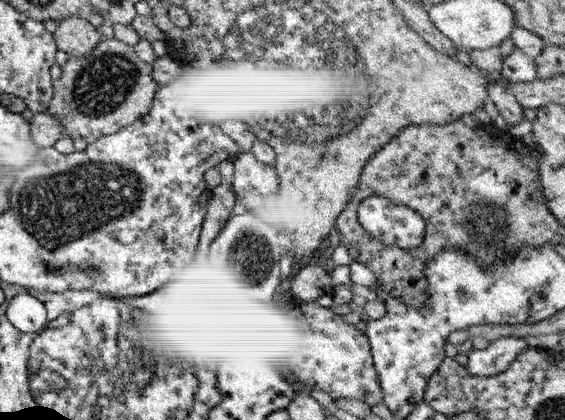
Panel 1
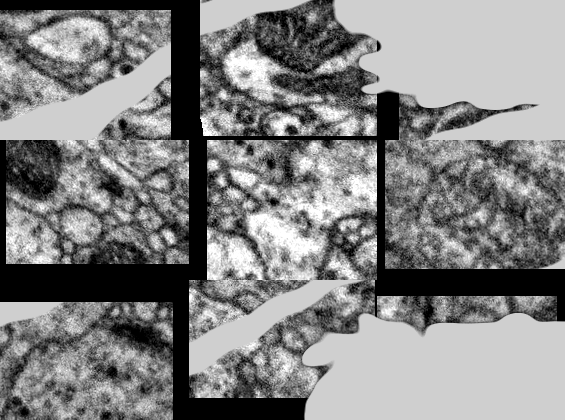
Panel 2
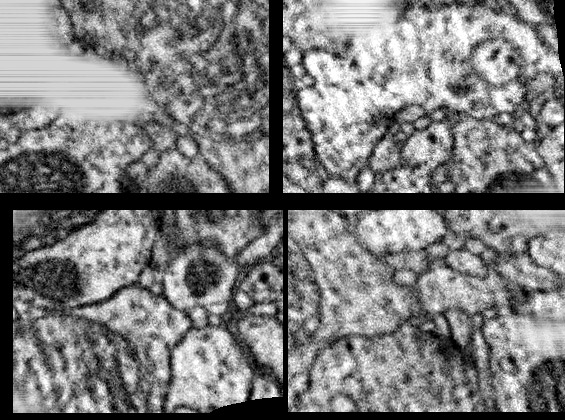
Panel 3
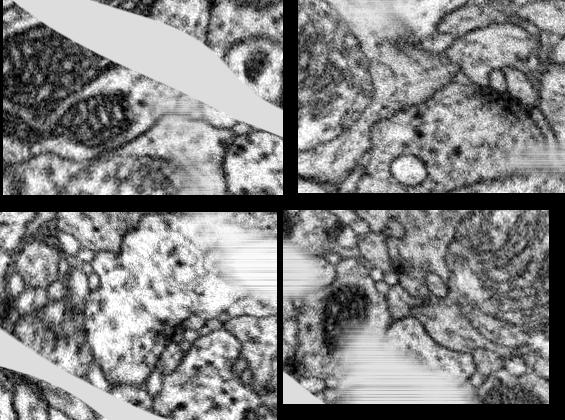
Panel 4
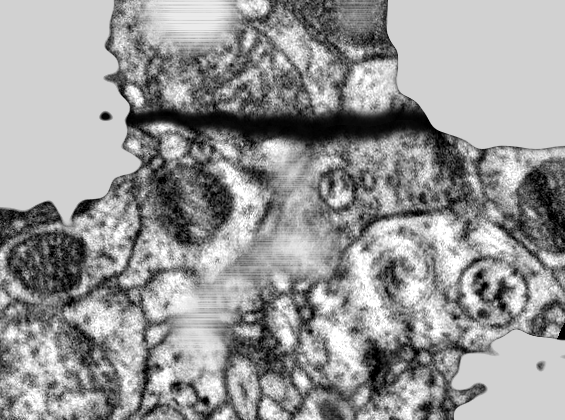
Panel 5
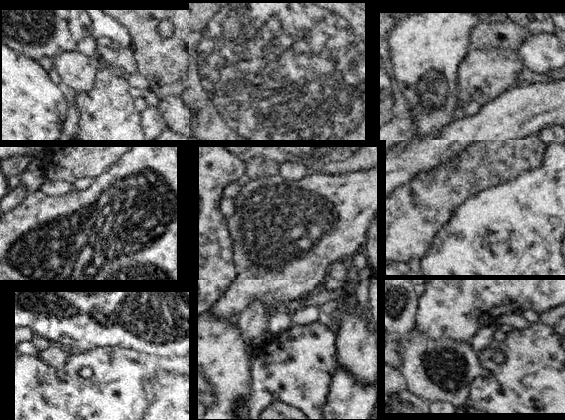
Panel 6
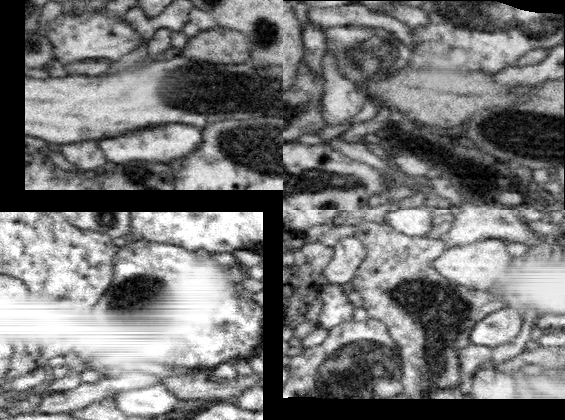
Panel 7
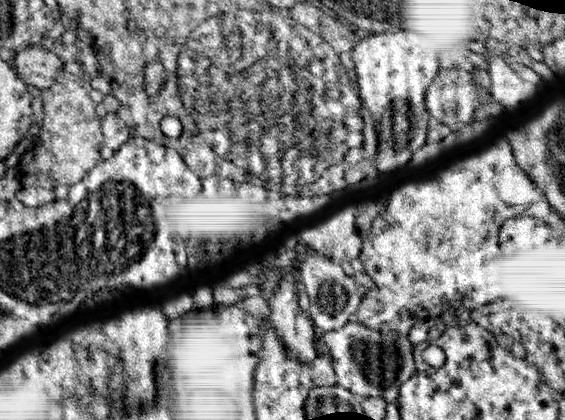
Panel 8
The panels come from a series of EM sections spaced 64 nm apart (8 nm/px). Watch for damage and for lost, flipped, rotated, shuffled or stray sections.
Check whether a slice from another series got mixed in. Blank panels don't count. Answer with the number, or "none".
7

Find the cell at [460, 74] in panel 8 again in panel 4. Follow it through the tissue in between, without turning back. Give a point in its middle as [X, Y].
[495, 46]

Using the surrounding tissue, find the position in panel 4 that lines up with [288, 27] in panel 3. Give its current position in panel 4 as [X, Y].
[72, 227]

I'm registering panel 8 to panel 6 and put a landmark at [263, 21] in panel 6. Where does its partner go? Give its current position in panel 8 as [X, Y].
[248, 41]

